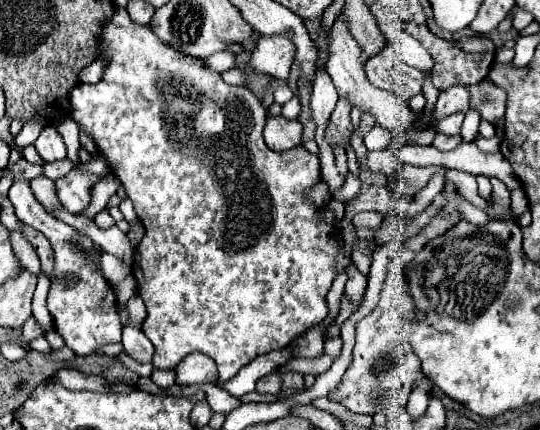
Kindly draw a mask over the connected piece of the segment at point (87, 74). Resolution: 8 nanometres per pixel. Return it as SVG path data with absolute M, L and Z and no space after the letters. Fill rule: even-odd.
M95 60L93 64L89 64L87 68L83 68L83 70L79 72L79 80L81 80L81 82L87 82L87 84L95 84L95 82L101 78L103 66L105 66L103 60Z

